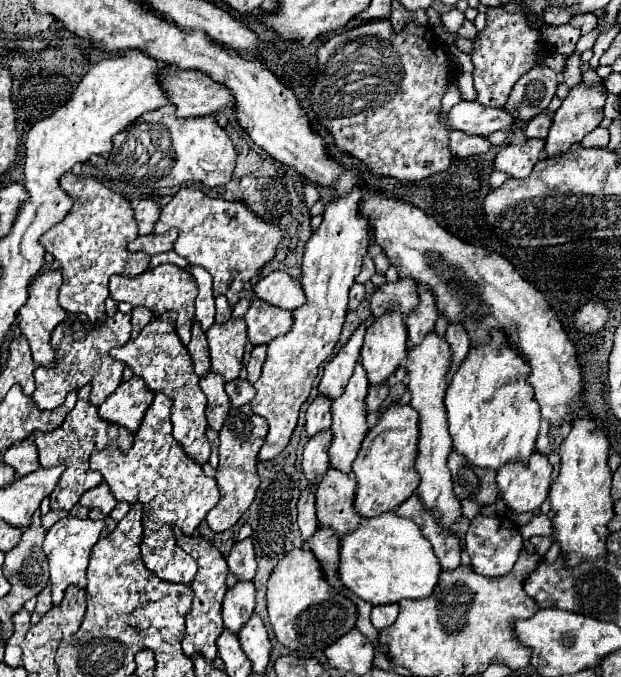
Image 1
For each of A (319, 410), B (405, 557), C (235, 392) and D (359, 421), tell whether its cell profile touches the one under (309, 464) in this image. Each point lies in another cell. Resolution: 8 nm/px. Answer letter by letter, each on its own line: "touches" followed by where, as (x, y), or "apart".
A: touches (319, 431)
B: apart
C: apart
D: touches (329, 447)

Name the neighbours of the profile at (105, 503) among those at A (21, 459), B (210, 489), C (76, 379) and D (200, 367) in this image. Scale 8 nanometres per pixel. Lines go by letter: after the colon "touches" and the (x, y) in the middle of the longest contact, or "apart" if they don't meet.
A: apart
B: touches (110, 490)
C: apart
D: apart

